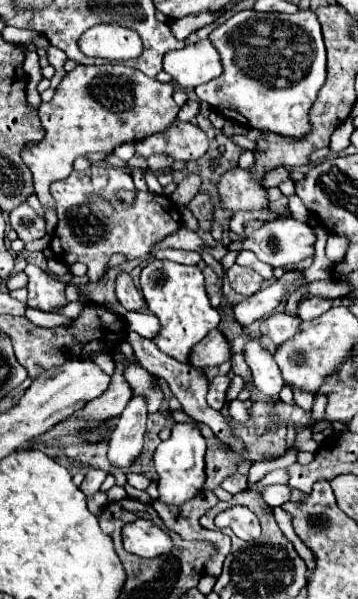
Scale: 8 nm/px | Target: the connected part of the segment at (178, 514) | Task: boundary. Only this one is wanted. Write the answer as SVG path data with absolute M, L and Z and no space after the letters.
M204 489L202 493L198 493L192 501L188 501L188 505L184 507L162 507L162 503L152 503L152 507L158 511L158 515L162 517L162 521L166 523L168 529L176 531L182 539L206 539L216 543L220 541L218 547L218 555L212 557L206 563L206 573L212 573L214 577L218 577L218 573L222 571L222 561L230 551L230 537L222 535L222 531L208 531L202 525L198 525L198 519L218 503L218 497L214 495L214 491Z

